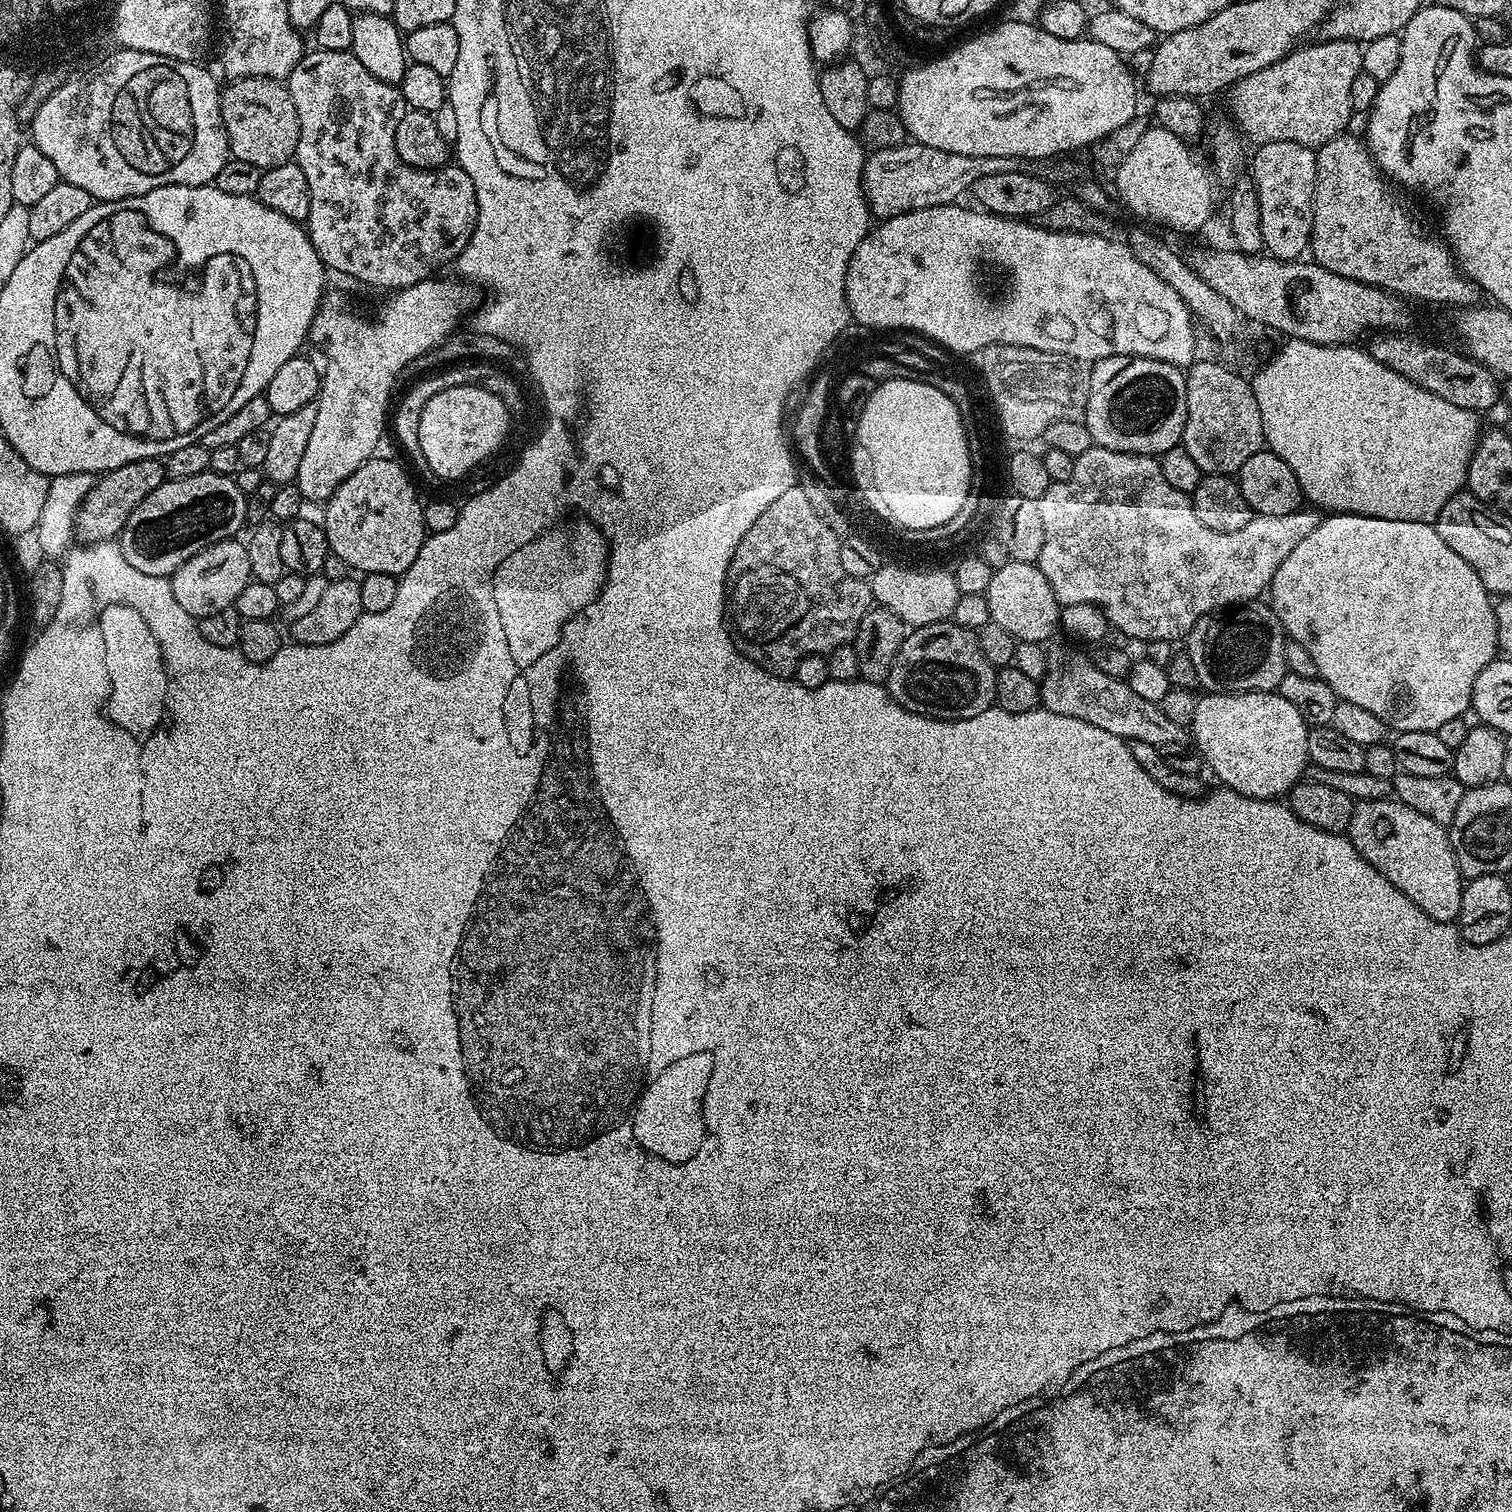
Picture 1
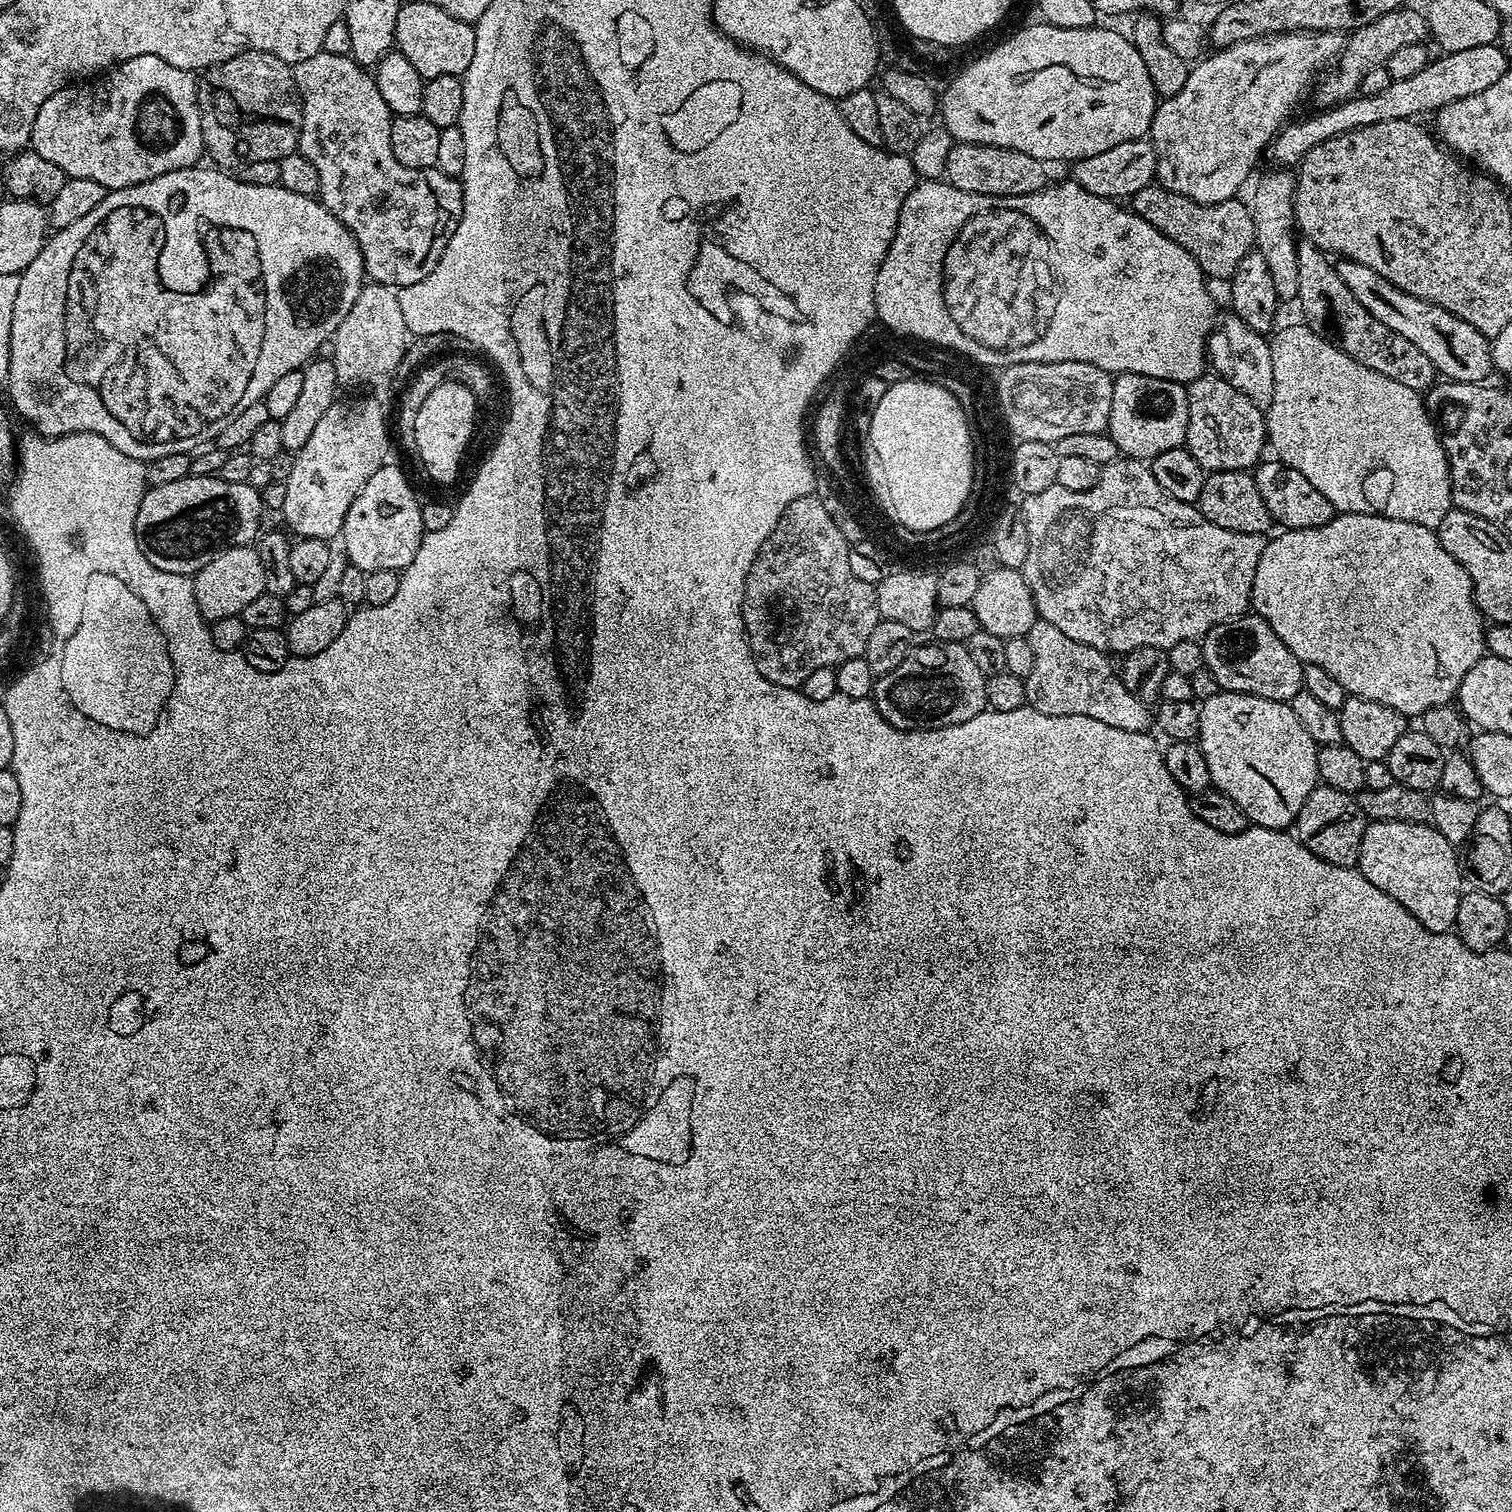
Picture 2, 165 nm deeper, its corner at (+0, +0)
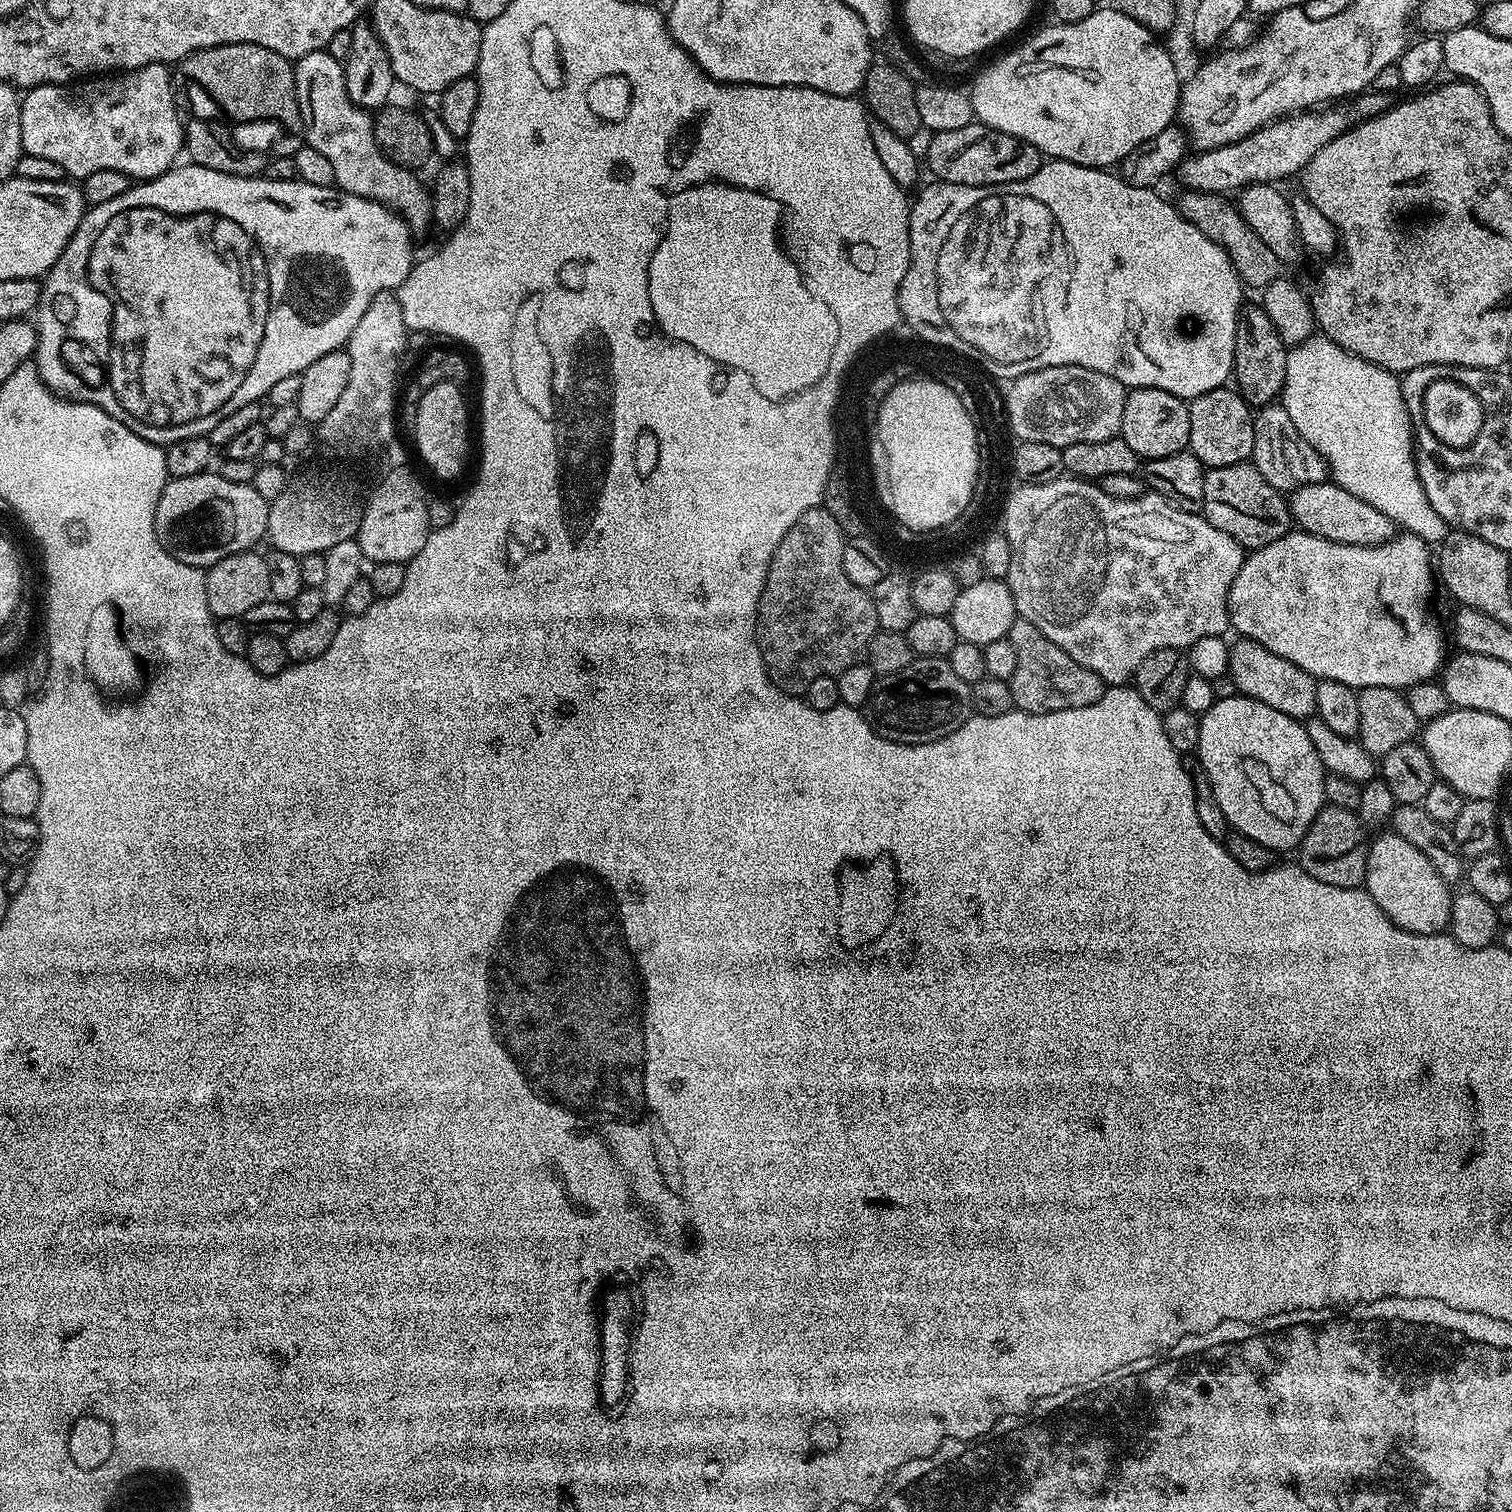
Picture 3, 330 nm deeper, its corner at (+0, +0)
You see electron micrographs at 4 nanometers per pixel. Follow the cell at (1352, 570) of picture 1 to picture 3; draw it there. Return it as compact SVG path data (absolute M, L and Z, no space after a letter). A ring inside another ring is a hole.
M1293 530L1286 533L1282 538L1278 538L1278 542L1270 542L1270 546L1265 548L1257 548L1245 559L1244 564L1238 570L1238 578L1234 578L1234 582L1230 586L1230 594L1228 595L1228 619L1233 629L1237 628L1240 631L1239 635L1245 640L1253 640L1258 642L1262 646L1266 646L1266 650L1270 650L1274 654L1278 654L1282 658L1286 658L1290 662L1294 662L1294 666L1298 666L1302 670L1306 670L1311 674L1322 680L1337 680L1338 682L1346 682L1346 686L1350 686L1354 689L1369 688L1370 686L1390 686L1391 688L1399 688L1401 690L1407 690L1410 686L1414 686L1418 682L1426 682L1433 679L1443 669L1446 663L1446 655L1444 656L1444 636L1446 640L1446 632L1436 625L1436 620L1432 617L1432 612L1428 609L1428 599L1432 596L1432 576L1434 580L1434 556L1430 553L1430 546L1422 538L1411 534L1397 534L1392 537L1391 540L1386 541L1384 544L1378 546L1350 546L1349 544L1339 544L1338 542L1330 542L1326 538L1318 538L1314 534L1309 532L1301 532L1299 530Z

